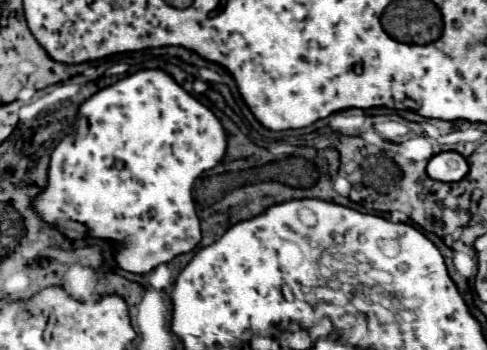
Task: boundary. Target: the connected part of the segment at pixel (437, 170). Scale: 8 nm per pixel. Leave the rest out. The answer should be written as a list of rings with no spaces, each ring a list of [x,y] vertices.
[[[440,152],[428,162],[428,176],[438,182],[458,182],[468,174],[470,166],[458,152]]]

